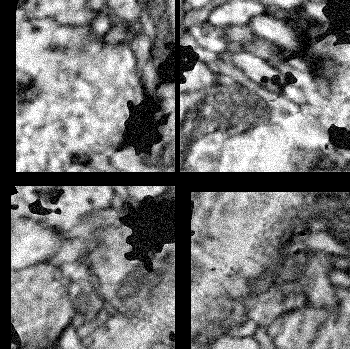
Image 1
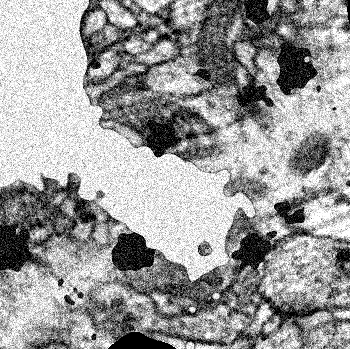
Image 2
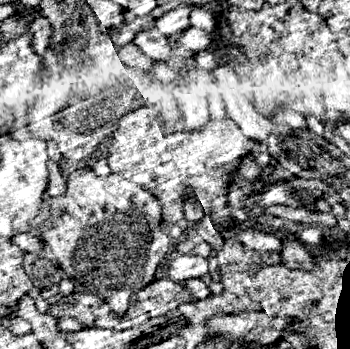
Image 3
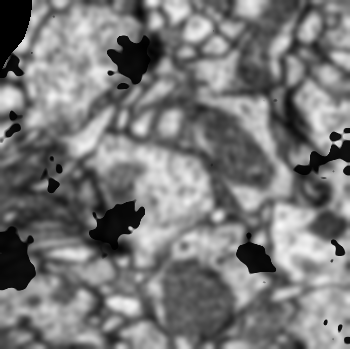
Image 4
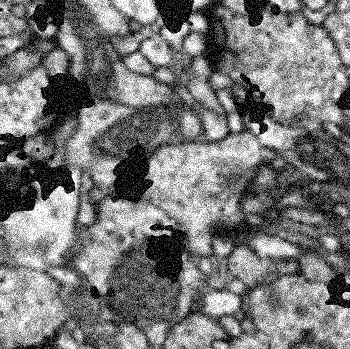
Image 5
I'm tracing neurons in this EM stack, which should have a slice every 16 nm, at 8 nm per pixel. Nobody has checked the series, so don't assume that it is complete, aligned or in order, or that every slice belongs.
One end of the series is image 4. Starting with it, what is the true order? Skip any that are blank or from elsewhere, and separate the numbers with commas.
4, 5, 3, 2, 1

